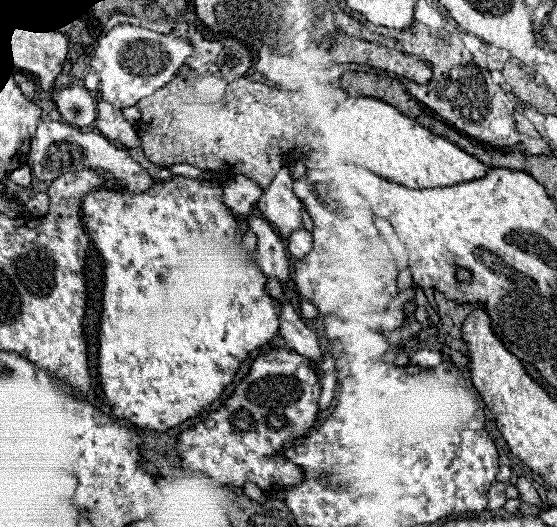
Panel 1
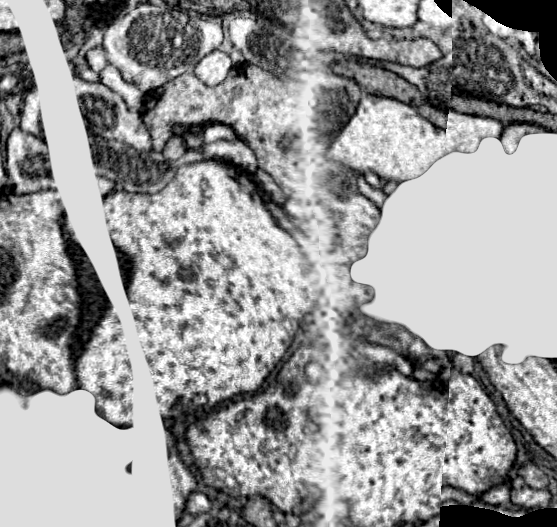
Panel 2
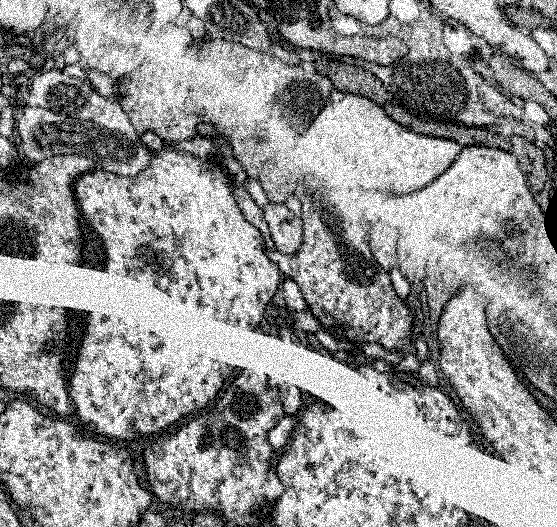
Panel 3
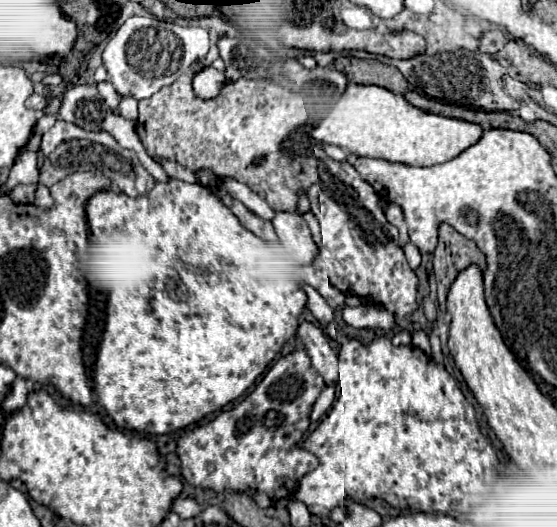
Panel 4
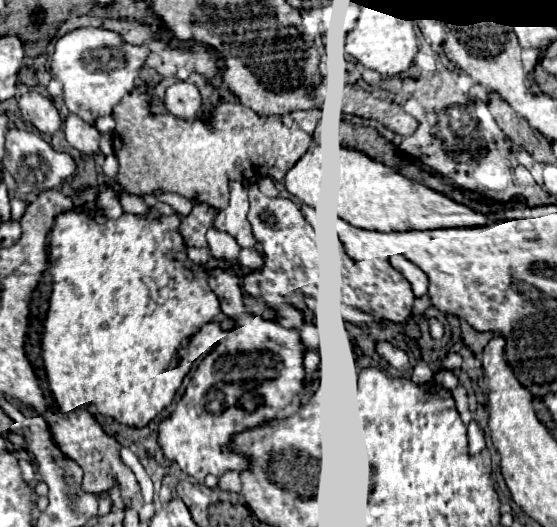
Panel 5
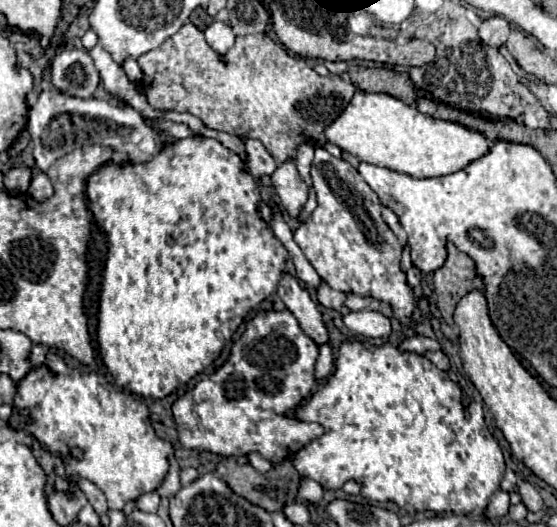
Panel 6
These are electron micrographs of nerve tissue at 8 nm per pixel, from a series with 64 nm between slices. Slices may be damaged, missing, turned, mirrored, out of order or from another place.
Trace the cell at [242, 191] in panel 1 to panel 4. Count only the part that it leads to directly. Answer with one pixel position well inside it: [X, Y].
[241, 192]

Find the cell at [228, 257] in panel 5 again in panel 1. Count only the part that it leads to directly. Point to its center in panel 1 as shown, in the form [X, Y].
[270, 258]

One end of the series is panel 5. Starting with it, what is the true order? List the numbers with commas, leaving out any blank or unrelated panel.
5, 1, 6, 4, 3, 2

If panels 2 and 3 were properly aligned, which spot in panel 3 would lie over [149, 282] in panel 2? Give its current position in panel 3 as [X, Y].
[127, 269]

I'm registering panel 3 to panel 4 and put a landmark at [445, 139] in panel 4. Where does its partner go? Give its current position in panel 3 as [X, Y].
[426, 162]

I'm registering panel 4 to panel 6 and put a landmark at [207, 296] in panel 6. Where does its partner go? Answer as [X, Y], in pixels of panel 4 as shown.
[230, 346]

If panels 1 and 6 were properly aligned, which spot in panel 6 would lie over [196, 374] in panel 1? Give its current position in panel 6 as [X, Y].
[190, 335]

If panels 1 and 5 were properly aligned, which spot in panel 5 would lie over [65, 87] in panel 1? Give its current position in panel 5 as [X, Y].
[23, 91]

